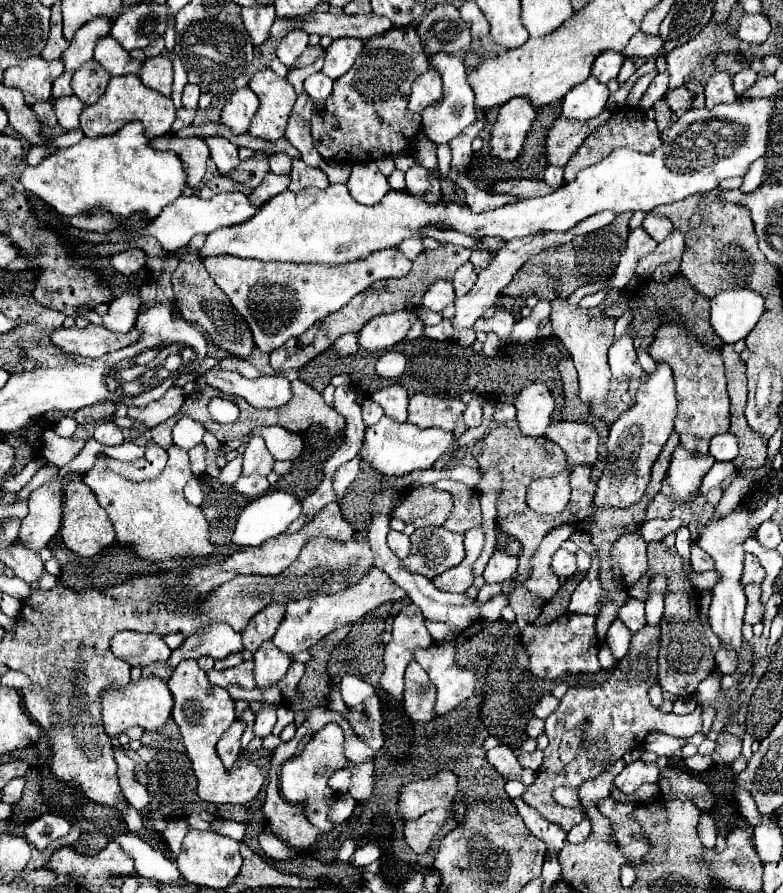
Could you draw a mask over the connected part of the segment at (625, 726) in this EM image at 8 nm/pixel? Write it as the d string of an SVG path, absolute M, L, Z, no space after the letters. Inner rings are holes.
M644 625L640 633L632 635L626 657L618 663L608 681L604 681L598 687L570 687L562 697L560 707L546 719L546 737L549 744L544 750L543 763L540 767L544 771L540 771L536 775L536 781L524 789L522 801L536 809L550 823L560 825L564 831L570 831L574 825L578 825L586 817L586 813L584 809L564 807L554 801L552 791L559 785L572 787L578 791L585 781L600 775L610 763L618 761L626 751L640 747L640 739L646 737L650 731L660 731L674 737L690 737L700 731L702 707L696 707L696 711L688 715L668 715L650 703L648 699L650 679L652 685L658 681L658 649L660 649L660 627ZM572 729L582 729L584 741L578 749L576 758L564 765L556 753L556 742L561 740L563 733Z

